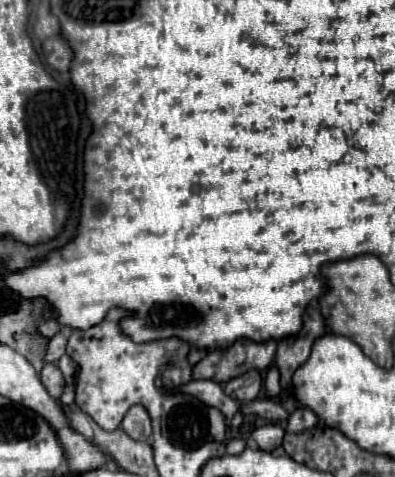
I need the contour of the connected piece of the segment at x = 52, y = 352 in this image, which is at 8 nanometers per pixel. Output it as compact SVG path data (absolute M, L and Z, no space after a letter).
M55 334L51 340L49 340L49 346L47 346L47 356L45 360L51 362L51 364L57 364L59 358L65 354L65 346L67 346L67 336L65 334Z

